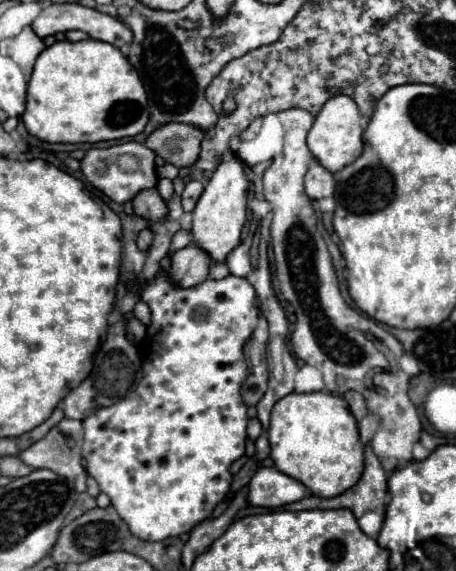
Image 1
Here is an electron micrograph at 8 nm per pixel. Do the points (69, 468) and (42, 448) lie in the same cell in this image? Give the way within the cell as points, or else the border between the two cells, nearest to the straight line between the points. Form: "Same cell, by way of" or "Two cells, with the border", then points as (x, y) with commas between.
Same cell, by way of (57, 457)

